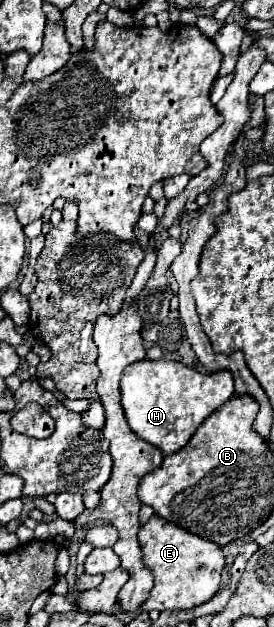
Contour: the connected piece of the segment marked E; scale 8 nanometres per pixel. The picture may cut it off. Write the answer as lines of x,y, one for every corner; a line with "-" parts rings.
156,515
140,527
138,541
144,553
144,563
154,573
154,589
150,591
150,597
144,603
142,611
186,611
206,603
220,589
222,569
226,563
220,545
204,541
202,537
192,535

